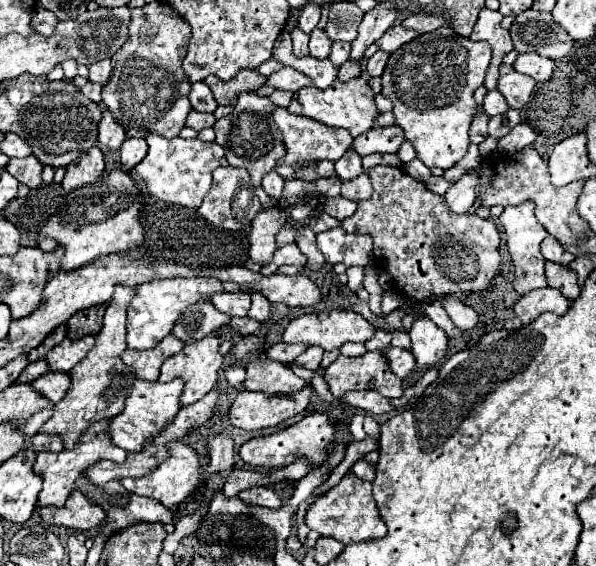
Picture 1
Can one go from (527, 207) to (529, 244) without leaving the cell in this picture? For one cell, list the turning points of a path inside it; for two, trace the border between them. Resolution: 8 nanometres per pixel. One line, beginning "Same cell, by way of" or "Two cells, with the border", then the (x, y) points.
Same cell, by way of (520, 226)

